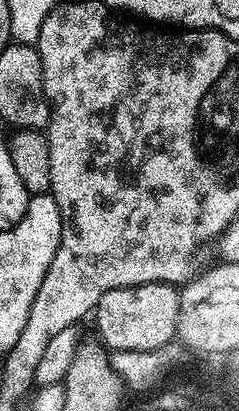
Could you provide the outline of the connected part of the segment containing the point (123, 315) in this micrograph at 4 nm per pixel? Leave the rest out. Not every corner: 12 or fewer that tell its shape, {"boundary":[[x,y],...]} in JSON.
{"boundary":[[170,283],[110,289],[94,312],[109,352],[177,338]]}

